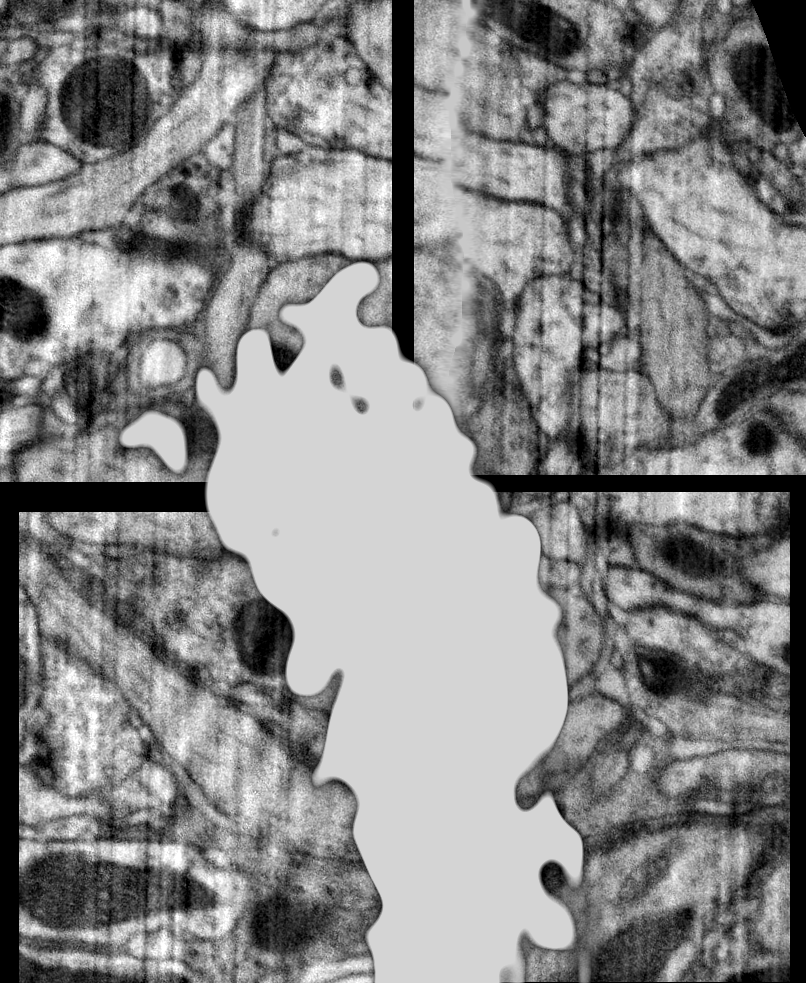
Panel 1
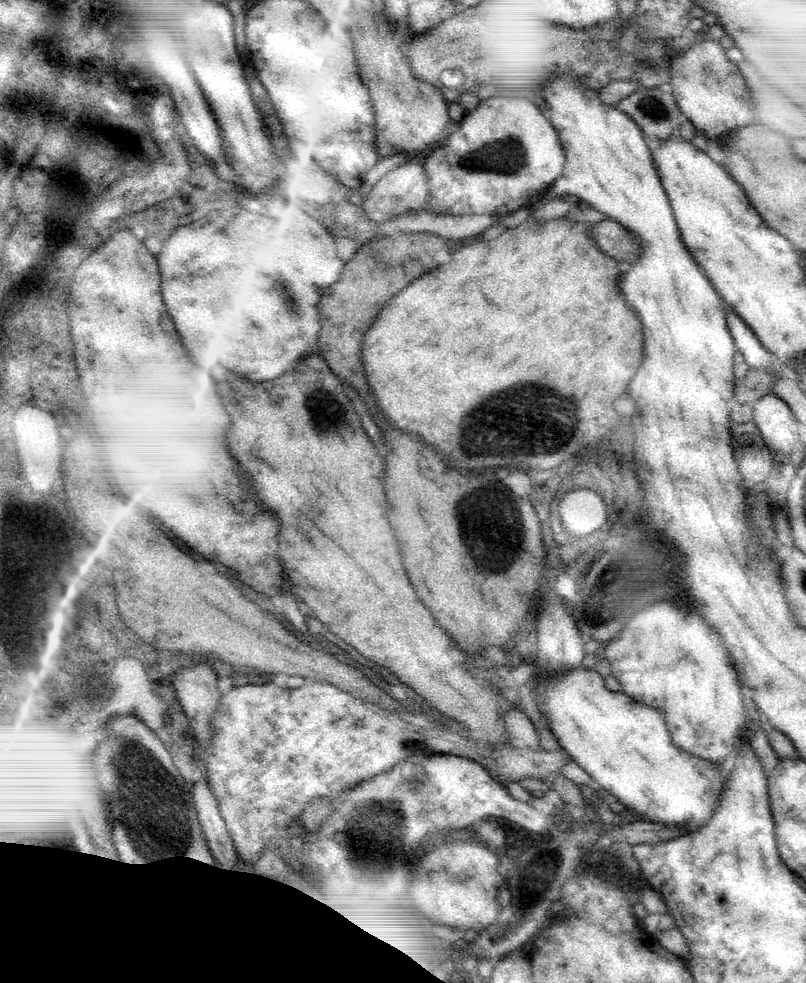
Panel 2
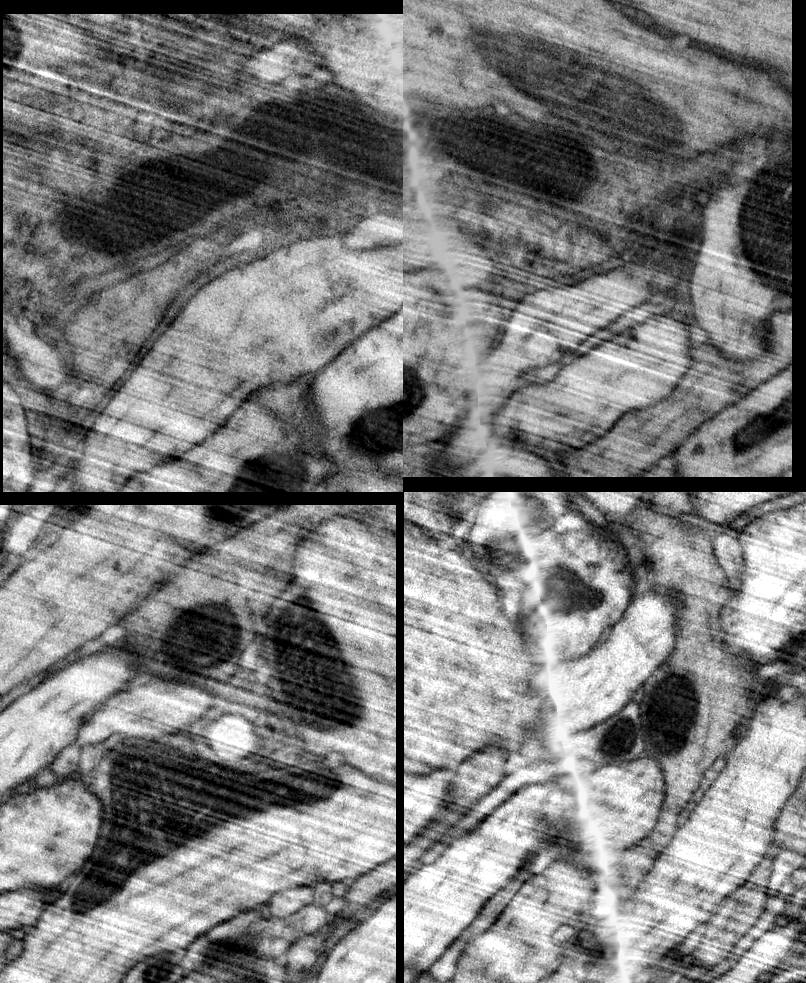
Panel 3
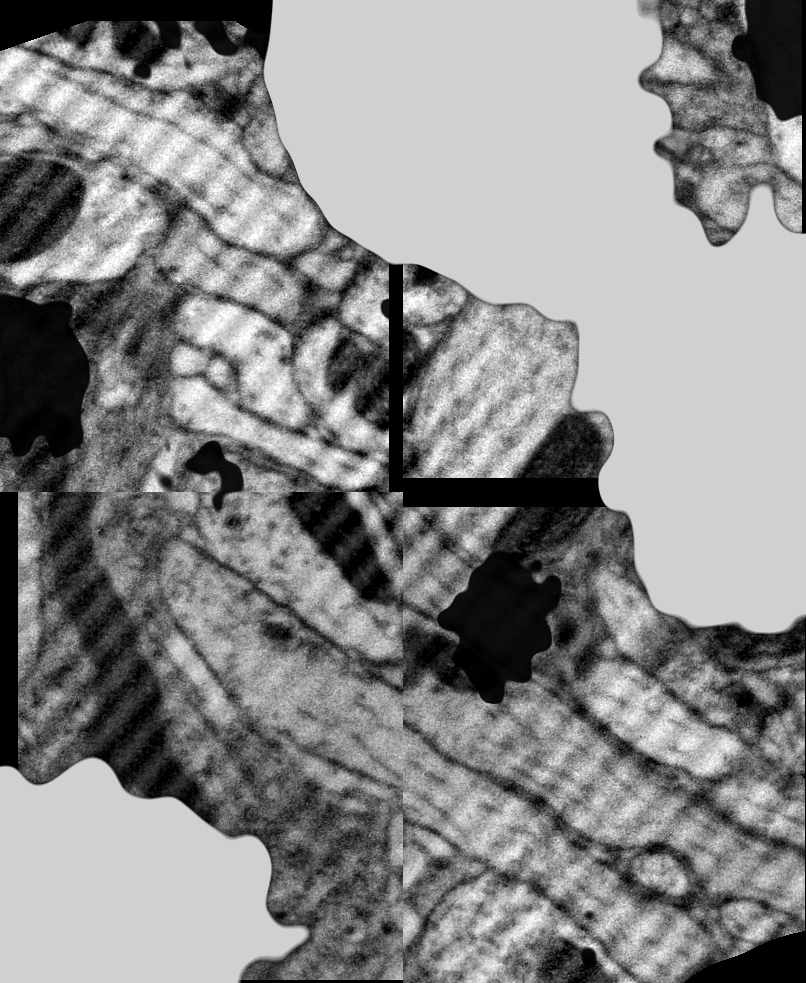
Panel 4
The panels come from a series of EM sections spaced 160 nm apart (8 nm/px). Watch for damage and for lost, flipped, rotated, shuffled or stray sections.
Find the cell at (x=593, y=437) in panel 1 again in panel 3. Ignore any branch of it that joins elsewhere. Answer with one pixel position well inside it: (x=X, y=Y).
(x=641, y=437)

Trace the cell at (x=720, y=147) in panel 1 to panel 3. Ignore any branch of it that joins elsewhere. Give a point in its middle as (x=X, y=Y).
(x=792, y=558)

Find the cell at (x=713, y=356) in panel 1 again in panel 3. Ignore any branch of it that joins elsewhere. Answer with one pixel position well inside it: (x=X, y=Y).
(x=671, y=499)

